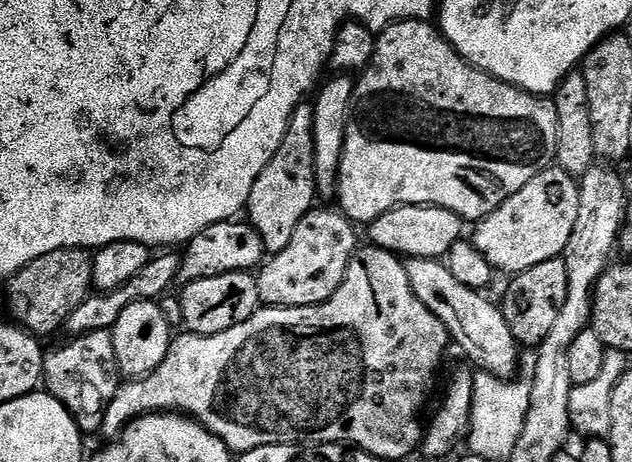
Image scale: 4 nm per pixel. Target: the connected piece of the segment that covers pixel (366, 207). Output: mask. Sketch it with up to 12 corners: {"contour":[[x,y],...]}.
{"contour":[[429,21],[376,34],[336,200],[466,222],[554,164],[557,112]]}

